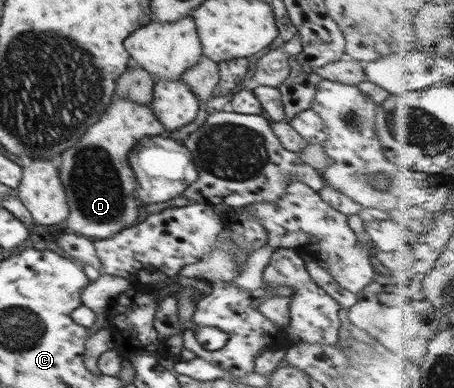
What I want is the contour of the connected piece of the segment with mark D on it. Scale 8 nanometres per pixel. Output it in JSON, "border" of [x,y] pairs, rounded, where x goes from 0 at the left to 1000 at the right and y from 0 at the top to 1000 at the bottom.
{"border":[[[251,247],[238,281],[220,296],[220,317],[203,317],[165,379],[139,389],[130,461],[141,477],[152,536],[145,585],[163,603],[222,619],[242,616],[315,564],[317,531],[297,508],[302,464],[282,405],[315,356],[359,345],[366,345],[366,332],[330,268],[308,271]]]}

